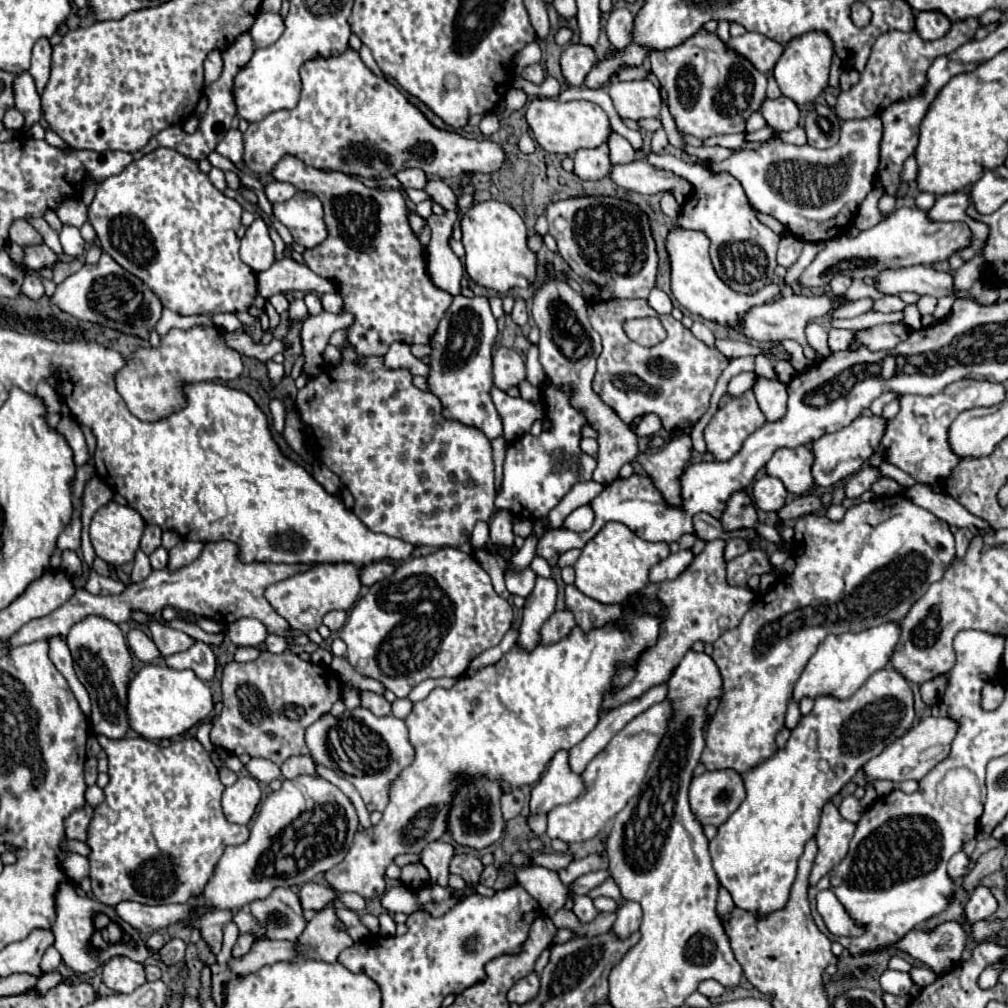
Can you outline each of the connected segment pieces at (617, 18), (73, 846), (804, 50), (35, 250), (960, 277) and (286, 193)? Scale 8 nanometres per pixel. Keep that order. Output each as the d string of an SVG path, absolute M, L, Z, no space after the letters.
M614 9L614 11L610 11L606 33L608 33L610 43L616 49L624 49L630 43L632 23L634 23L634 15L628 9Z
M66 841L66 843L62 843L62 851L80 853L80 855L84 855L84 857L88 857L88 853L90 853L88 845L86 845L86 843L82 843L82 841Z
M808 31L806 35L800 35L798 39L792 39L790 43L786 43L782 57L772 69L782 95L790 97L798 105L814 103L814 99L828 85L828 71L830 71L832 55L834 55L834 43L830 43L830 37L824 31Z
M34 245L34 247L24 247L24 261L22 265L40 271L40 267L54 267L58 261L56 253L48 245Z
M981 253L974 257L970 263L966 263L964 267L960 267L956 271L956 275L954 275L954 289L968 289L980 277L978 267L980 267L982 261L984 261L984 257Z
M272 181L272 183L264 185L264 193L266 193L266 199L270 203L278 203L278 201L288 201L296 193L296 189L290 183Z

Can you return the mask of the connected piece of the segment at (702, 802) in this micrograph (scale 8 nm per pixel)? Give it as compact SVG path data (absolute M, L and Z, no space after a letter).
M704 771L692 779L690 805L704 825L722 825L746 797L738 771Z

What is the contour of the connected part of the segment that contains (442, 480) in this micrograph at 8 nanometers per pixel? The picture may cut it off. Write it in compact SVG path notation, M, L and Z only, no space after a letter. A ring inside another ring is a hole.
M344 347L342 351L342 363L336 365L336 367L330 367L326 373L320 373L316 377L312 377L304 389L298 391L296 395L296 409L302 417L302 423L304 423L304 429L306 429L306 435L308 439L312 441L320 461L330 469L334 471L340 481L350 489L350 493L354 495L354 513L358 515L358 519L372 531L376 533L384 533L384 535L390 535L390 537L398 537L398 539L404 539L412 545L418 545L418 547L460 547L464 545L470 535L472 535L472 529L476 525L476 521L490 521L490 517L494 515L494 497L496 497L496 489L494 489L494 463L492 463L492 447L490 447L490 441L486 435L482 435L482 431L474 429L474 427L466 427L458 421L448 421L442 417L442 405L438 401L438 397L434 397L432 393L426 393L426 391L420 391L412 385L412 375L406 371L406 369L396 369L396 371L390 371L382 365L382 357L358 357L350 347ZM360 381L360 387L350 393L352 399L354 395L358 395L356 403L342 403L340 401L340 393L338 389L342 389L340 385L346 385L346 383L358 383Z

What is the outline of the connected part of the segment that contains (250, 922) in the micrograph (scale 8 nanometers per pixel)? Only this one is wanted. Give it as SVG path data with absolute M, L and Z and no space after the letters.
M242 907L242 909L234 911L232 921L240 927L240 933L252 931L252 933L256 933L256 937L258 937L258 939L262 939L262 933L264 933L264 931L256 925L256 919L252 917L252 913L250 913L250 909L248 909L248 907Z

